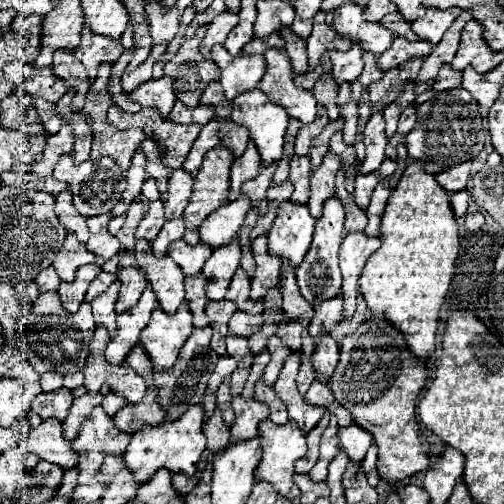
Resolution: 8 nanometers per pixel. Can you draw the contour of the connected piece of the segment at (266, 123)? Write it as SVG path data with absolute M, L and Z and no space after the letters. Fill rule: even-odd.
M255 88L253 92L241 94L233 100L231 120L249 130L249 138L257 146L257 152L261 156L261 166L271 166L283 158L283 136L289 124L289 116L281 106L271 104L269 98L259 88Z

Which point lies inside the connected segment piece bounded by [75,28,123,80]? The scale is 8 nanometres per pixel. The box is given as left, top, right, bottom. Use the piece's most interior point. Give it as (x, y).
(94, 50)

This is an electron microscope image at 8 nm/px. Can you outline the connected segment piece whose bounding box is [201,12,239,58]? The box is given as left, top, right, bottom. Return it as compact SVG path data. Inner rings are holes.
M223 12L219 16L215 16L215 20L209 24L207 28L207 34L201 42L201 50L205 52L205 58L209 56L209 50L215 46L215 44L223 44L227 34L237 26L239 22L239 16L237 14L229 14L229 12Z

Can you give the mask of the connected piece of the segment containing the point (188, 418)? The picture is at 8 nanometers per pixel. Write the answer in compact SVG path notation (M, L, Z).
M197 404L189 408L181 416L181 420L165 422L161 426L145 426L137 434L133 434L133 440L129 442L123 454L123 462L131 470L133 480L145 484L161 468L167 468L169 472L181 472L193 476L197 472L197 462L201 458L201 452L205 450L205 434L201 426L203 426L203 406Z

